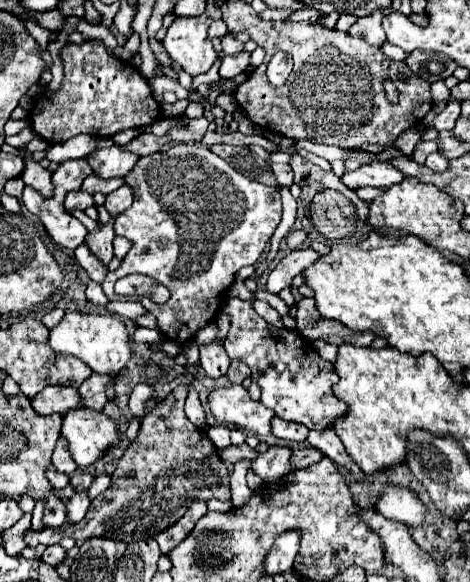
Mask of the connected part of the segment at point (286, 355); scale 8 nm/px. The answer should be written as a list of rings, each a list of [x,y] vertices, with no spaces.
[[[227,298],[223,304],[223,312],[227,312],[231,316],[231,328],[229,328],[229,336],[225,340],[225,350],[229,354],[231,360],[241,360],[251,368],[251,380],[255,384],[259,384],[261,388],[261,402],[263,406],[271,408],[279,418],[289,420],[289,422],[301,422],[305,424],[309,430],[327,430],[333,428],[333,422],[337,418],[343,418],[349,412],[349,406],[345,402],[341,402],[335,394],[333,394],[333,384],[339,382],[339,376],[335,372],[335,366],[327,360],[323,360],[317,350],[311,346],[309,340],[301,338],[297,330],[279,330],[271,324],[267,324],[255,310],[251,302],[239,300],[239,298]]]

